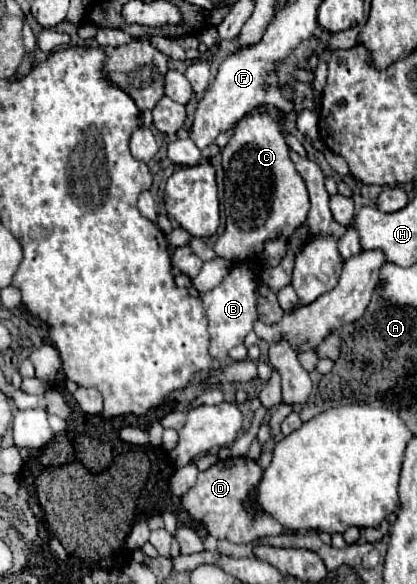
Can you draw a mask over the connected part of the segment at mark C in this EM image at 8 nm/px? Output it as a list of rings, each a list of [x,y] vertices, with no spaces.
[[[261,112],[239,122],[237,132],[223,148],[223,168],[227,226],[213,246],[217,256],[233,264],[259,258],[267,242],[277,238],[289,240],[305,224],[309,194],[289,158],[289,146],[283,140],[281,128],[269,114]]]

